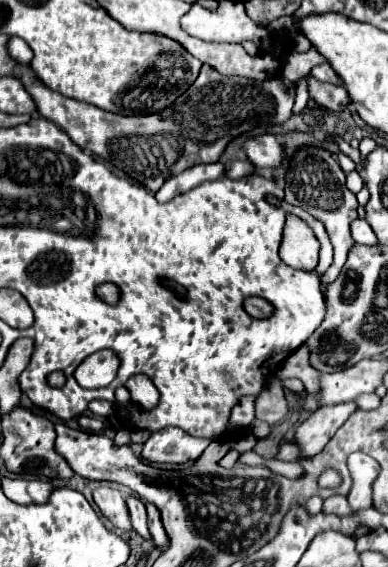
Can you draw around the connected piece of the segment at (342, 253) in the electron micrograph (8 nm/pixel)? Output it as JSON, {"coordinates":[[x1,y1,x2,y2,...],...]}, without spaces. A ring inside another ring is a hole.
{"coordinates":[[303,145,295,151,295,155,289,159,287,163,287,171,285,171,285,201,291,205,297,205,301,209,305,209,307,213,311,213,315,219,319,219,329,235,329,241,335,249,335,257,331,267,325,271,321,283,329,285,331,281,337,279,347,253,351,249,351,245,355,243,351,239,349,233,349,223,353,219,357,219,357,197,345,187,345,173,339,165,339,161,335,159,335,155,323,147,315,147,315,145]]}

